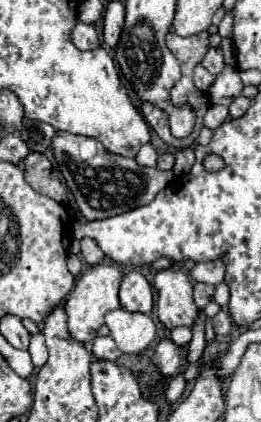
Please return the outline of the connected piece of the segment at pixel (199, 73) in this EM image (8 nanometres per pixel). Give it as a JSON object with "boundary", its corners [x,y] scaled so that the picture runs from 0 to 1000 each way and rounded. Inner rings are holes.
{"boundary":[[[759,152],[759,156],[743,161],[743,204],[751,204],[759,213],[789,218],[812,194],[820,194],[820,180],[812,180],[774,152]]]}

